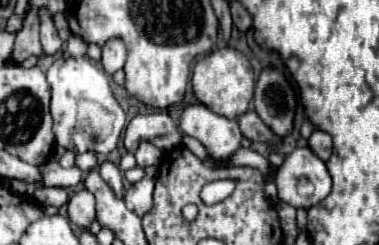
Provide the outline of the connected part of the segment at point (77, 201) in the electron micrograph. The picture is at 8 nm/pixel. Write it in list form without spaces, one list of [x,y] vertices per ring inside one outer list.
[[[82,189],[70,197],[68,217],[76,227],[90,227],[96,219],[96,201],[88,189]]]

